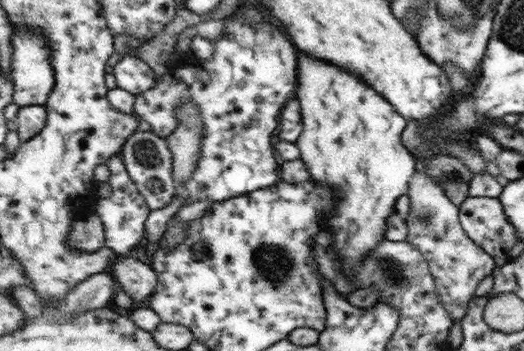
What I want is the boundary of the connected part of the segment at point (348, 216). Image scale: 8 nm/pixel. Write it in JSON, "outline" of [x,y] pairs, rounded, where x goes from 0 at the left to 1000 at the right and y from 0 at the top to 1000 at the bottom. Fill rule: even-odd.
{"outline":[[[574,148],[574,242],[567,245],[563,279],[574,293],[580,368],[561,410],[573,425],[573,450],[586,473],[592,504],[613,516],[620,536],[645,544],[641,593],[624,618],[616,652],[634,670],[635,709],[651,738],[643,772],[677,812],[687,749],[739,681],[740,624],[756,607],[754,575],[779,550],[784,499],[802,467],[792,464],[784,436],[765,407],[765,379],[777,345],[742,285],[687,217],[618,168],[595,165],[582,148]]]}

